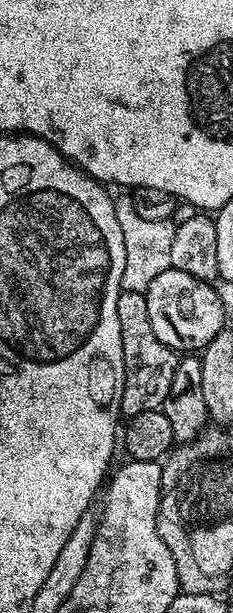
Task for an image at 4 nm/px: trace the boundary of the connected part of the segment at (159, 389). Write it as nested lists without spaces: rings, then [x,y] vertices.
[[[123,290],[116,301],[116,313],[120,317],[120,337],[126,384],[122,390],[122,415],[129,417],[159,410],[171,396],[172,377],[176,373],[179,356],[164,345],[156,333],[152,333],[152,321],[148,321],[148,301],[145,294]]]

